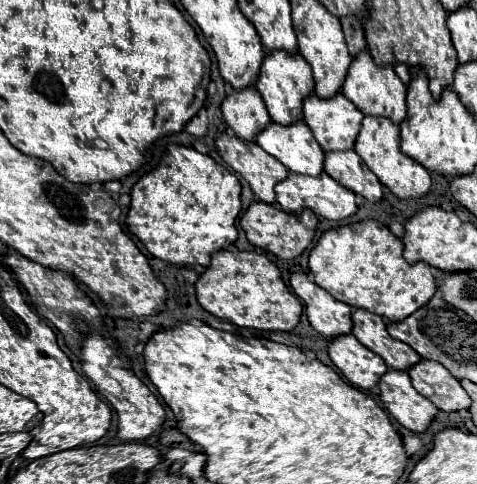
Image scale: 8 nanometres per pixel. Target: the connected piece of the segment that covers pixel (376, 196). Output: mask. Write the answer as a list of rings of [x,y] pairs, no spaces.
[[[327,152],[325,154],[325,172],[337,180],[341,186],[363,196],[369,202],[381,202],[383,186],[375,174],[363,166],[357,152]]]

